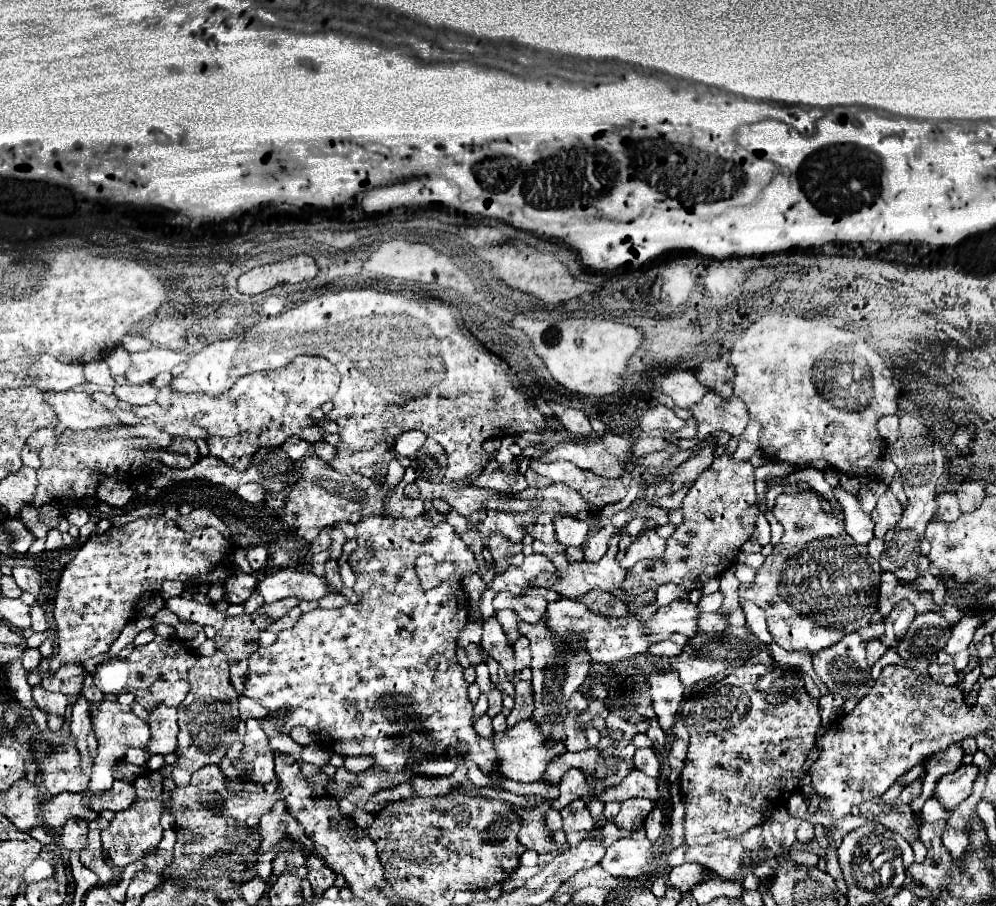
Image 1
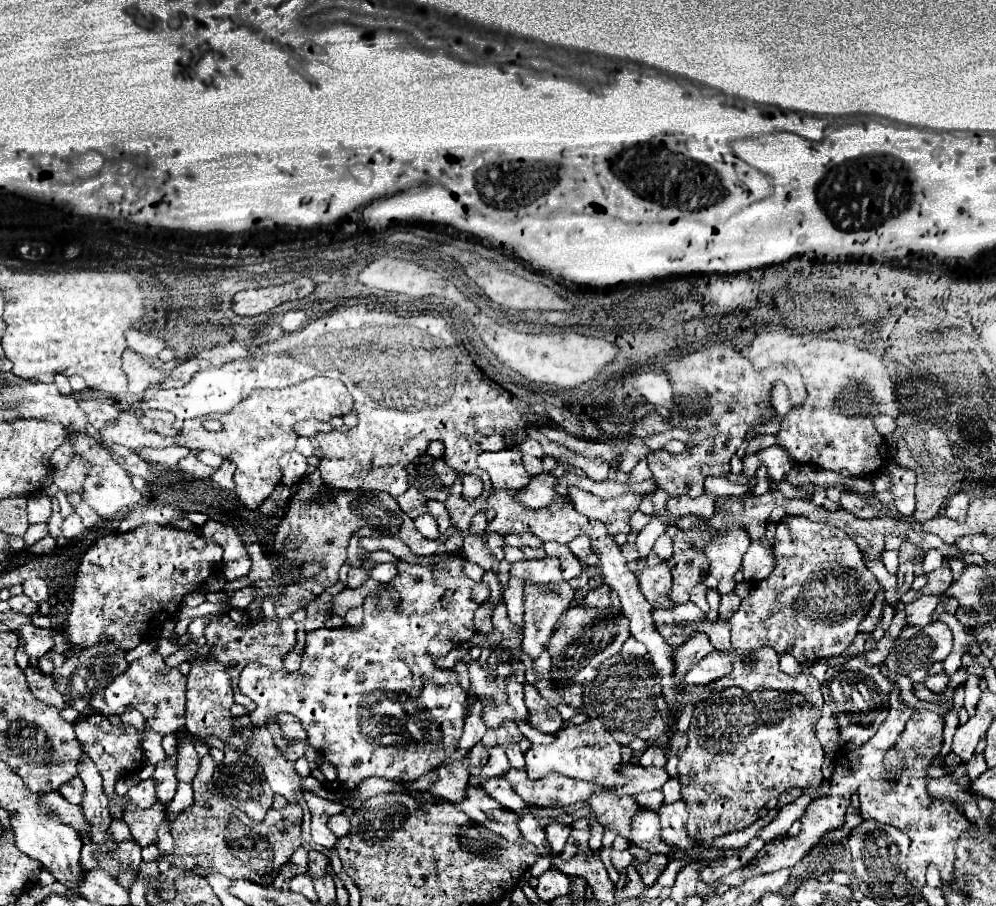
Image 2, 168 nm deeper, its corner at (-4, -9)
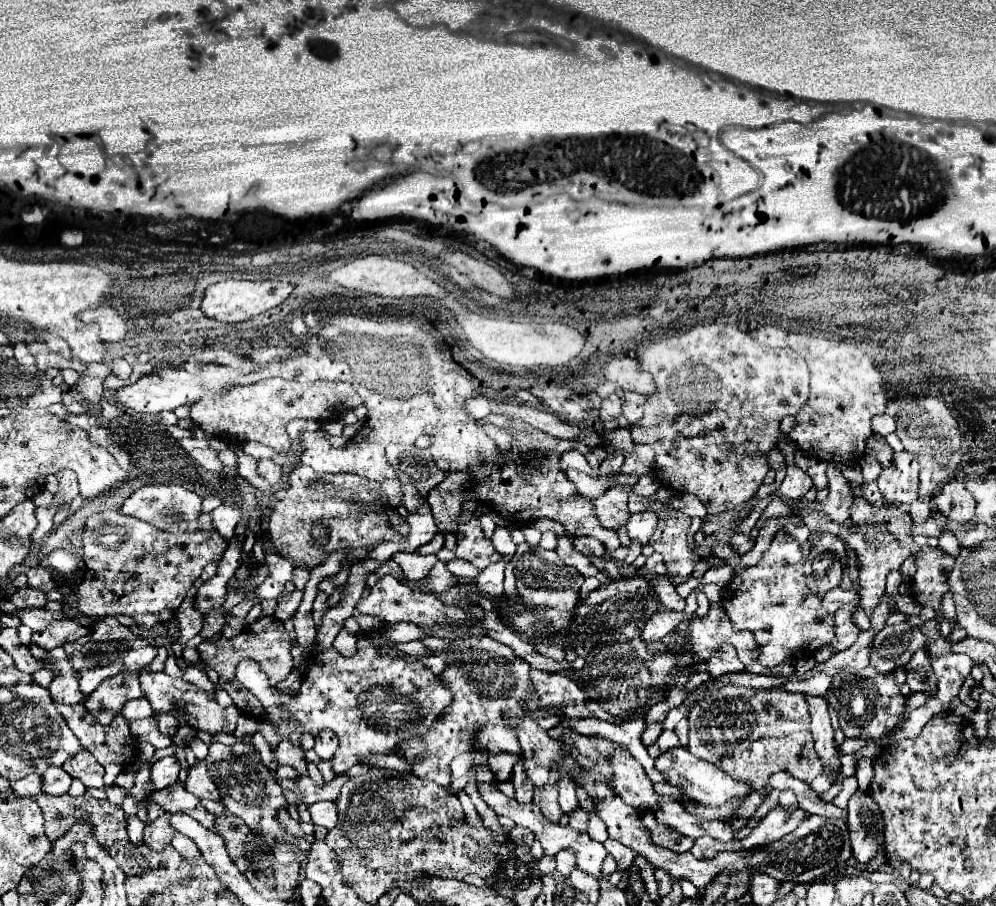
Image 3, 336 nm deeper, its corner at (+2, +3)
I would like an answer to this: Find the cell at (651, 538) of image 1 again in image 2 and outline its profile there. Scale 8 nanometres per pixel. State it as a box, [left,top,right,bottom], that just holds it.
[637,562,671,606]

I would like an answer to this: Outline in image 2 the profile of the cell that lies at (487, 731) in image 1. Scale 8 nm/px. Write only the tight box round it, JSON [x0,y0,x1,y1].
[481,746,509,780]

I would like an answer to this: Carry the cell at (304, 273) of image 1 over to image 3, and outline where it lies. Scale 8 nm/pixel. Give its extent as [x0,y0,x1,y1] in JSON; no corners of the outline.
[201,280,293,322]

